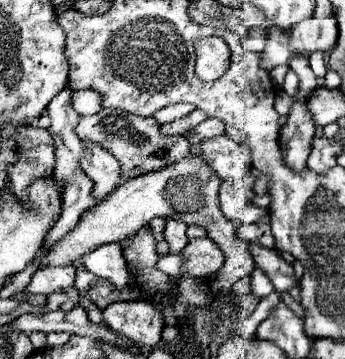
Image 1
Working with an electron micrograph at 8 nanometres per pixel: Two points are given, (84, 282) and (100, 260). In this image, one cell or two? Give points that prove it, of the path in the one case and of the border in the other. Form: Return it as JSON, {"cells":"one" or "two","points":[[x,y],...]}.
{"cells":"two","points":[[80,265],[86,267],[86,270],[93,272],[96,276],[109,280],[118,292],[132,288]]}

